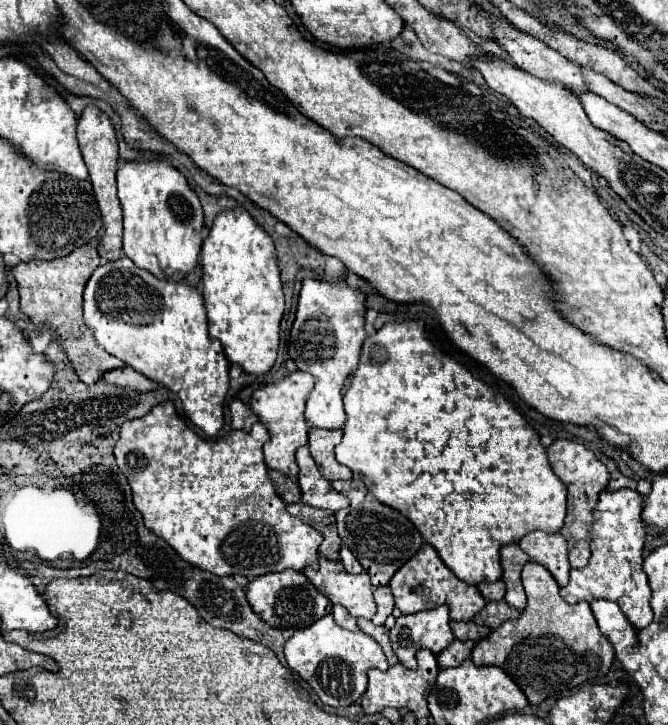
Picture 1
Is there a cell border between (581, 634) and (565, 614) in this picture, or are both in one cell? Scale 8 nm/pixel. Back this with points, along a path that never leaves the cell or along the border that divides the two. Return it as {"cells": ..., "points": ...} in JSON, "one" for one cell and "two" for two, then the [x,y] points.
{"cells":"one","points":[[576,622]]}

